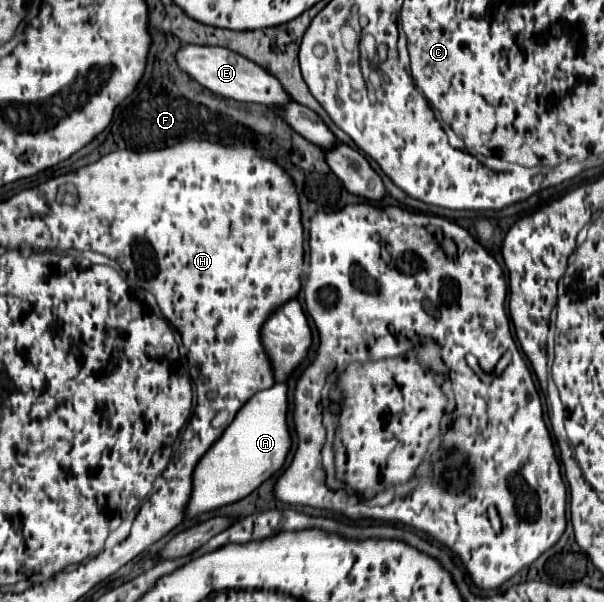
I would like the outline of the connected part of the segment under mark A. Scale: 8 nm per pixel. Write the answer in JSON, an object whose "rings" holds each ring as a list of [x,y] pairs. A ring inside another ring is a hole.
{"rings":[[[275,384],[257,392],[227,426],[223,436],[199,460],[193,476],[193,492],[183,508],[185,518],[217,510],[249,496],[261,482],[273,476],[285,462],[291,438],[287,428],[287,386]]]}

